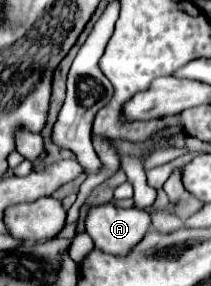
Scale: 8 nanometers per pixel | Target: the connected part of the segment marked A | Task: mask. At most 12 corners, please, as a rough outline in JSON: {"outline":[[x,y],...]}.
{"outline":[[95,205],[85,229],[95,247],[127,255],[149,231],[139,209]]}

